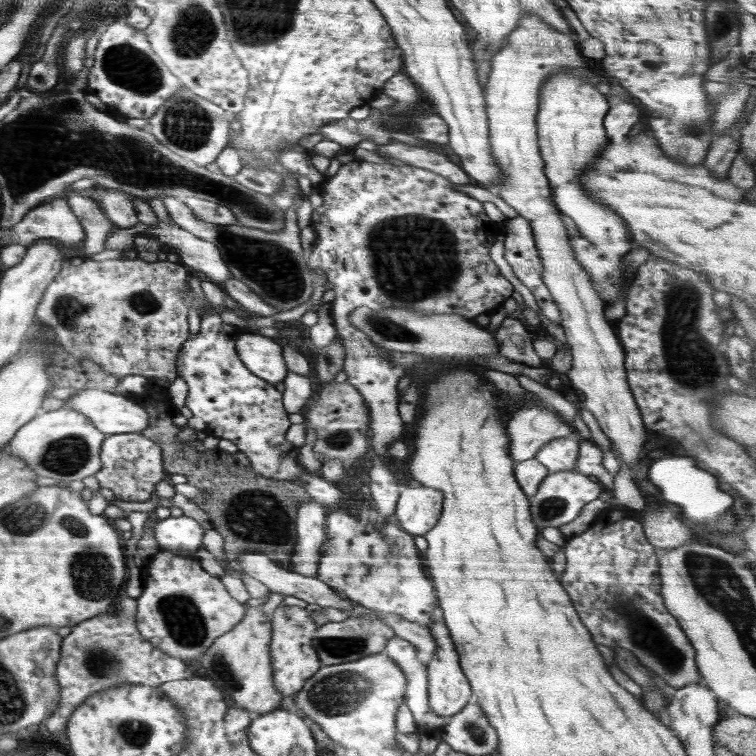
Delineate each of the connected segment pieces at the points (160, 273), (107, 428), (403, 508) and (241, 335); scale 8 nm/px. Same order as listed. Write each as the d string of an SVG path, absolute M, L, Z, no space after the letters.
M76 256L63 262L61 271L46 287L35 316L52 327L56 340L71 355L98 363L116 378L140 374L149 380L157 378L172 384L177 377L177 356L190 334L188 307L179 293L190 291L189 278L186 266L167 260L144 262L137 257L134 260L121 258L95 262L85 256Z
M82 390L68 398L70 409L85 414L106 435L139 433L148 426L149 414L133 400L104 390Z
M418 486L404 487L399 492L395 511L401 529L413 536L427 536L440 518L444 493L438 489Z
M238 332L236 339L238 356L250 372L272 385L285 379L289 370L282 356L282 347L273 338L260 333Z

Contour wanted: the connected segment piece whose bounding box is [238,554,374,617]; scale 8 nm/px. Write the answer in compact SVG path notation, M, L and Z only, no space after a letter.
M244 554L244 556L240 556L238 566L240 566L242 572L252 575L256 580L265 584L271 592L278 592L285 596L295 596L300 600L306 601L308 605L316 604L323 608L339 608L339 610L348 612L350 617L362 617L363 614L369 614L369 612L374 611L362 605L353 605L352 601L347 597L342 598L335 589L331 589L327 584L324 584L324 582L318 580L316 577L294 572L277 561L262 556L262 554Z

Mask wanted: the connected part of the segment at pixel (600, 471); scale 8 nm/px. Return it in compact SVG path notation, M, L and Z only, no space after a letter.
M582 440L574 471L595 476L605 486L609 494L612 494L612 490L614 490L613 477L604 469L602 459L604 459L603 450L598 445L591 440Z

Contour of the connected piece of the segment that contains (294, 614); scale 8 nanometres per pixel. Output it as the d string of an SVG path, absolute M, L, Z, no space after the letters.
M280 605L274 610L271 623L273 634L270 639L270 660L273 683L283 696L298 693L304 683L321 667L312 642L317 629L314 619L310 617L306 607Z

